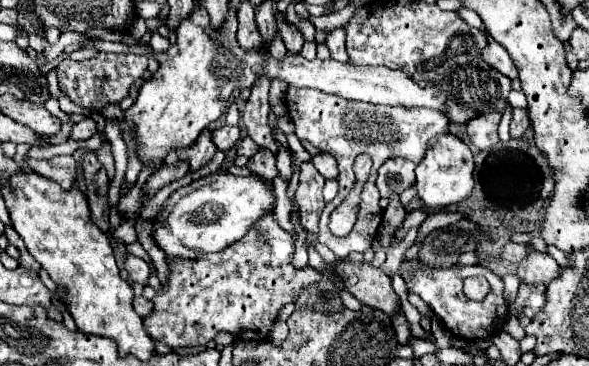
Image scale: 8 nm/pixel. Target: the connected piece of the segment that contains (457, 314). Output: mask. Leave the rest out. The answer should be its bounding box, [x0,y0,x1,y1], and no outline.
[400,257,508,339]

